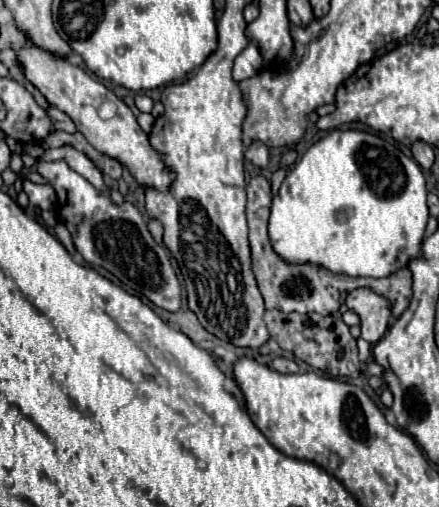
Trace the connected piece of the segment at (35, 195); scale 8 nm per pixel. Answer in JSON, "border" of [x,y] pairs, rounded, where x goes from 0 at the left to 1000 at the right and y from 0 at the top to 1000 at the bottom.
{"border":[[[55,357],[55,381],[64,385],[68,400],[91,408],[96,416],[114,416],[128,404],[128,377],[114,361],[87,365],[73,357]]]}

